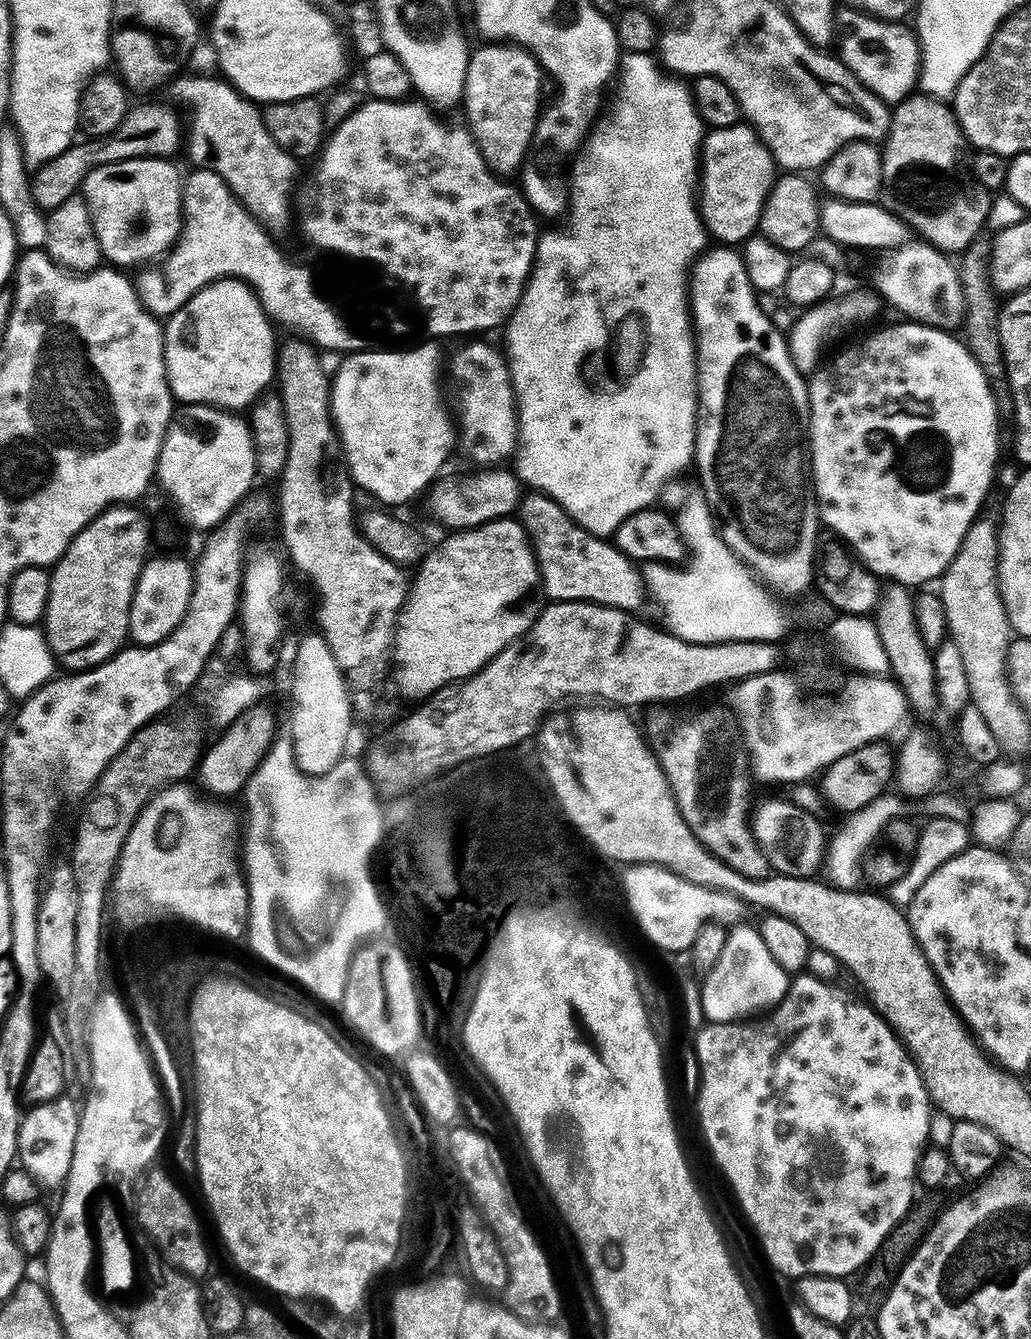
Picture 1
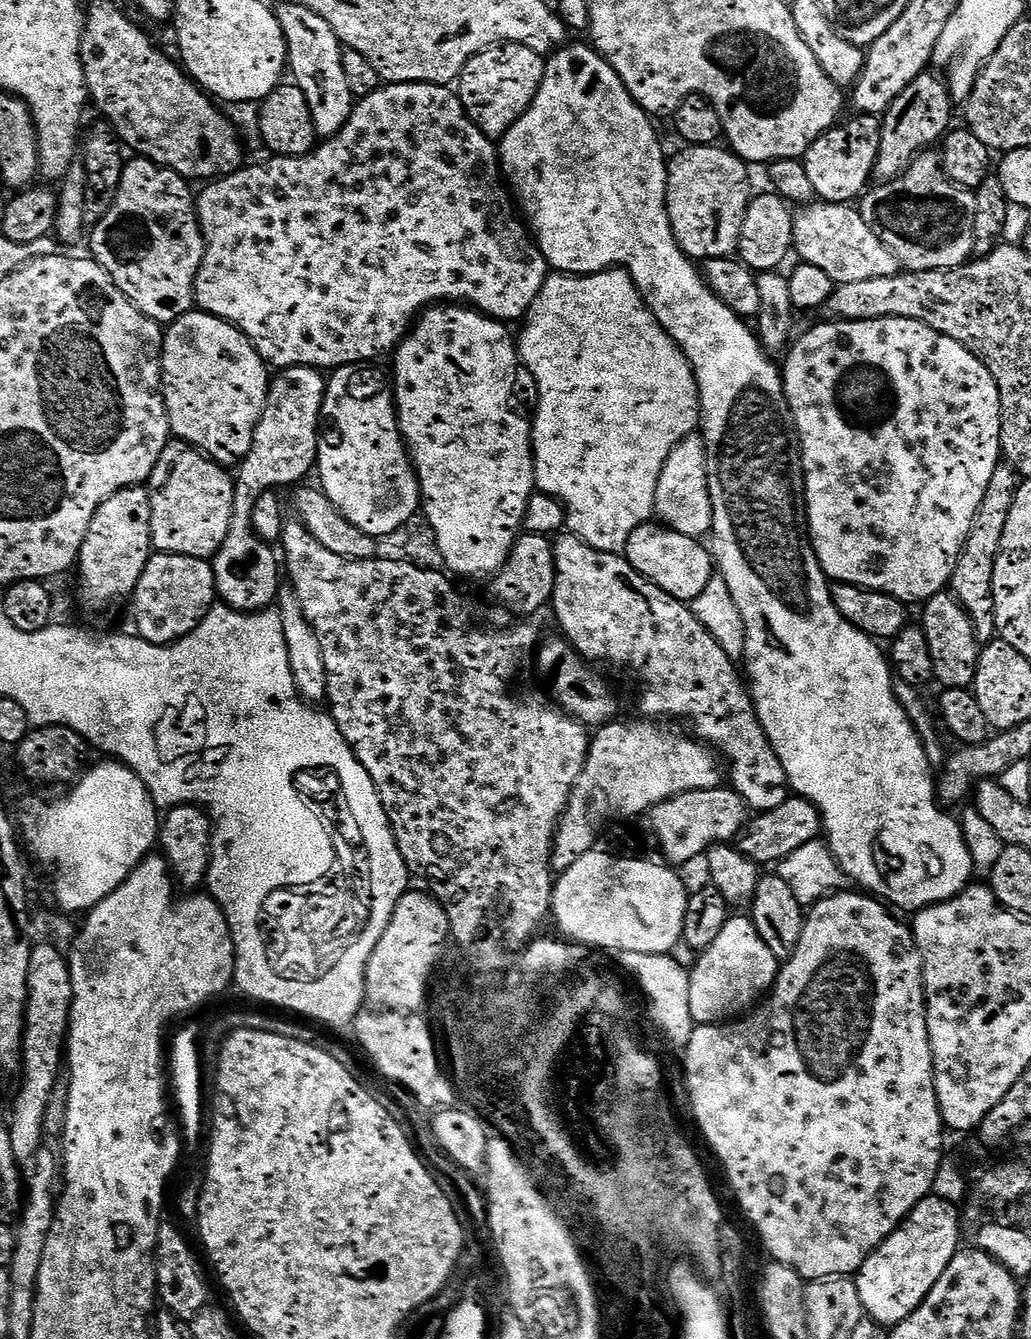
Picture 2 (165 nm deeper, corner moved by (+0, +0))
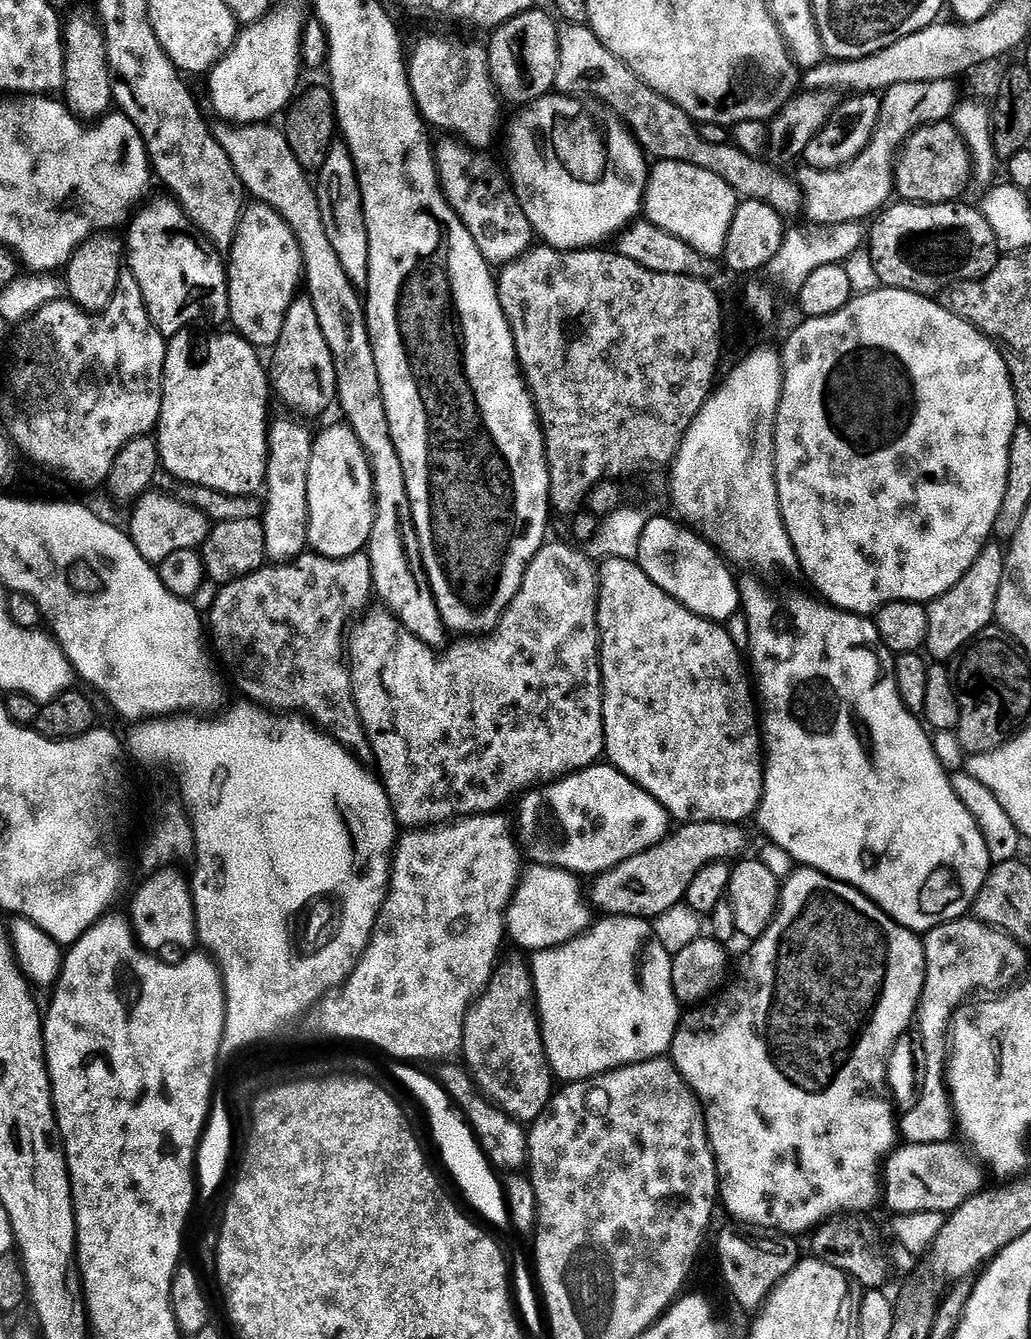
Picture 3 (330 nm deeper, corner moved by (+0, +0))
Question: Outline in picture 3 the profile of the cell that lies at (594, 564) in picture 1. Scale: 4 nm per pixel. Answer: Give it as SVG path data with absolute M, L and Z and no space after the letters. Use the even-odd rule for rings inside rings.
M604 560L599 565L596 621L600 631L600 677L604 687L604 750L607 763L630 777L639 788L650 793L671 819L673 816L680 820L676 822L713 820L719 824L739 825L740 820L747 816L755 817L760 799L764 797L766 757L762 751L762 728L758 723L758 704L754 699L754 688L750 683L745 657L741 649L734 646L732 634L727 627L721 626L715 620L705 620L679 604L673 596L650 582L650 578L640 569L636 560Z

